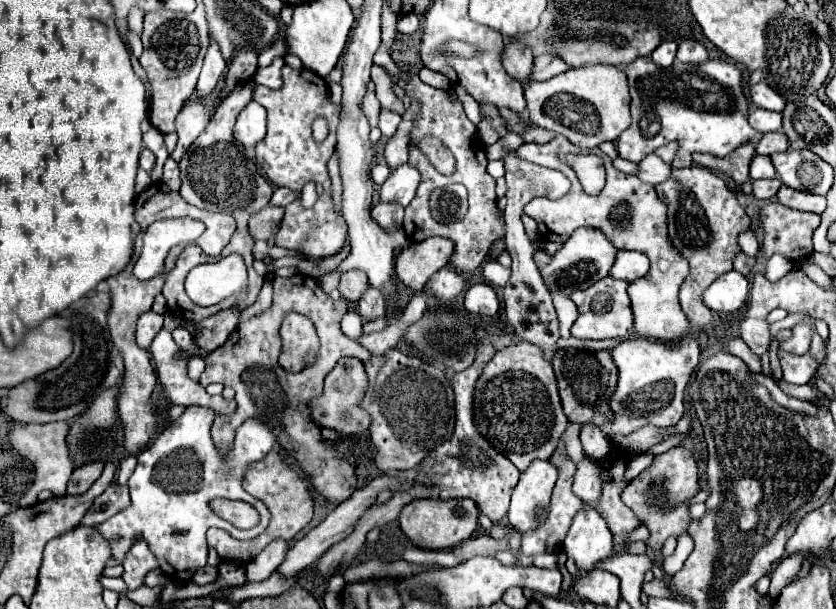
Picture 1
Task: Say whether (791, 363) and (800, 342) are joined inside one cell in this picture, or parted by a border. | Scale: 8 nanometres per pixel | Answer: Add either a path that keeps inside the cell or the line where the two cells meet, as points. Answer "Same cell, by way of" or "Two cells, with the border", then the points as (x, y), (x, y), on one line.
Two cells, with the border (779, 347), (782, 350), (785, 350), (786, 352), (791, 352), (799, 355), (805, 355), (809, 352)

